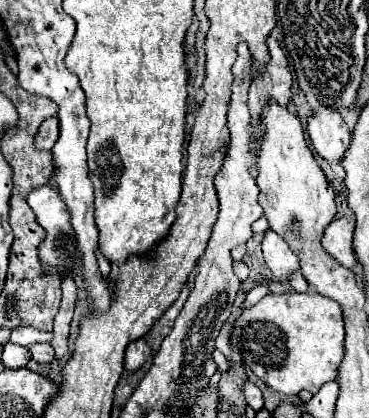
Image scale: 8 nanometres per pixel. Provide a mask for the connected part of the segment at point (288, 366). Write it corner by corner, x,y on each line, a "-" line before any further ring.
270,293
236,319
232,341
254,375
266,381
274,391
284,395
298,395
304,389
318,393
324,383
338,377
338,365
344,359
344,315
334,299
326,299
318,293

